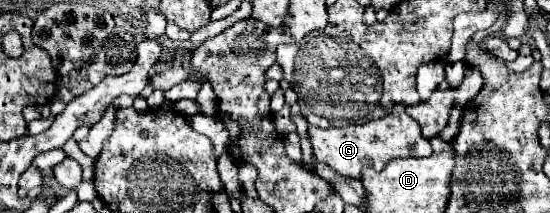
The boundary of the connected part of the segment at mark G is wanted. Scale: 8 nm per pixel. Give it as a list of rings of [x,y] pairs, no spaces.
[[[396,104],[392,112],[386,118],[372,120],[362,126],[346,126],[346,128],[316,128],[308,126],[308,138],[312,144],[312,154],[316,162],[330,166],[342,176],[350,176],[356,180],[362,180],[364,168],[374,168],[376,172],[384,170],[384,166],[394,158],[404,156],[428,156],[432,154],[430,142],[422,136],[420,126],[416,120],[412,120],[404,106]]]

